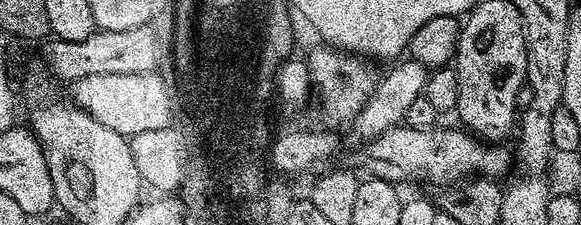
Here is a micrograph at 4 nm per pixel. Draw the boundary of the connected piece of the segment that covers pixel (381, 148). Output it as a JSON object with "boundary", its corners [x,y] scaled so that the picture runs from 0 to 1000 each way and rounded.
{"boundary":[[[701,556],[678,560],[633,644],[632,684],[639,702],[633,756],[644,787],[678,818],[701,800],[725,800],[745,818],[788,813],[797,796],[826,782],[859,791],[883,729],[881,680],[862,640],[828,627],[799,573],[762,569],[707,573]]]}

